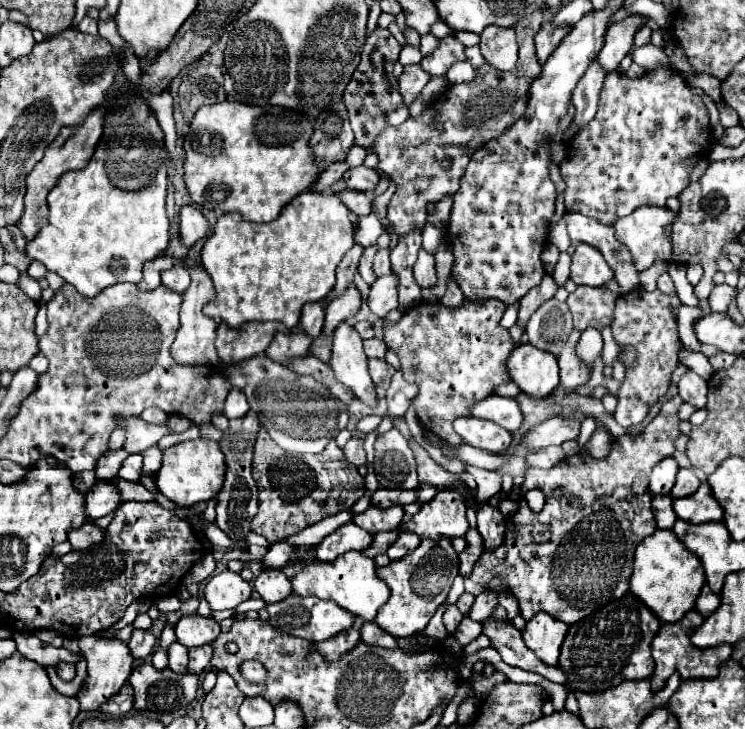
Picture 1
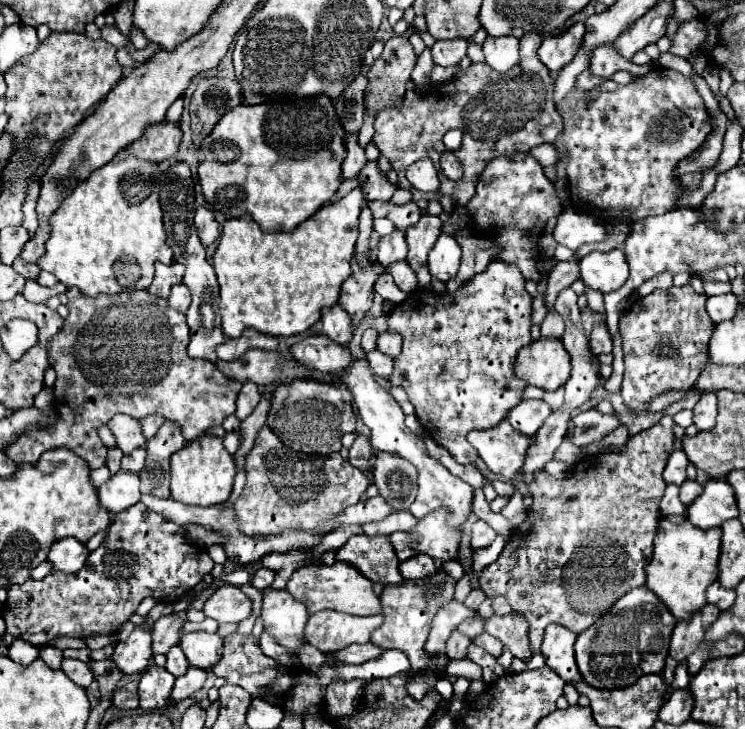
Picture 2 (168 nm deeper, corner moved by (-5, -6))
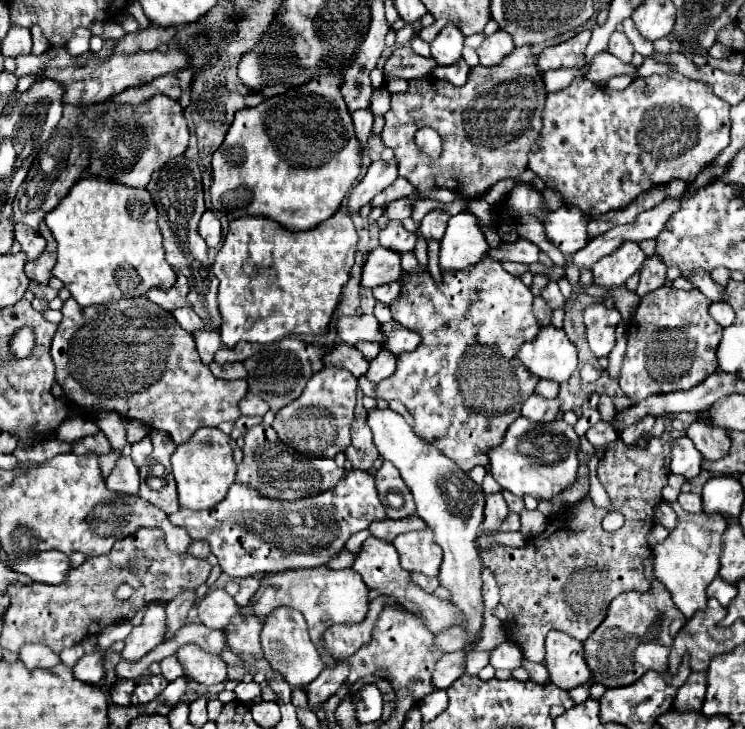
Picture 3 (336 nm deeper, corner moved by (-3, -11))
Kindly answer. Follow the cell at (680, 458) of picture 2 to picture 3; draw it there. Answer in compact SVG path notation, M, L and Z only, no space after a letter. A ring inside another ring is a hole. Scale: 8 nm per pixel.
M681 436L675 440L671 450L671 462L669 462L669 470L673 474L681 474L687 480L691 480L699 476L701 462L703 462L701 452L697 452L695 444L687 436Z

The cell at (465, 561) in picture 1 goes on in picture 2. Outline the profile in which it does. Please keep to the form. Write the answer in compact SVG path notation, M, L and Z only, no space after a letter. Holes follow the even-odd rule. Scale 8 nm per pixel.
M477 521L473 525L473 535L471 535L471 547L473 547L473 551L489 547L495 541L495 537L497 537L497 533L485 521Z

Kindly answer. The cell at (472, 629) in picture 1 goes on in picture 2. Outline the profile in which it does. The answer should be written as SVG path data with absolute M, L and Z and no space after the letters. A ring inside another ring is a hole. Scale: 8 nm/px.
M481 633L481 635L477 635L477 637L473 639L473 645L483 647L483 649L485 649L487 653L491 653L493 657L499 657L501 651L503 651L503 643L499 643L499 639L495 639L495 637L489 635L489 633Z

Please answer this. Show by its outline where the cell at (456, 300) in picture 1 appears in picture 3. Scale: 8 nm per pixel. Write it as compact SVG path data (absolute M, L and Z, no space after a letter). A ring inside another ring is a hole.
M519 238L517 244L505 244L505 242L503 242L501 248L489 250L489 256L497 258L497 260L507 258L507 260L513 260L513 262L533 264L533 262L537 262L539 252L541 252L541 250L539 250L533 242L529 242L529 240L525 240L525 238Z

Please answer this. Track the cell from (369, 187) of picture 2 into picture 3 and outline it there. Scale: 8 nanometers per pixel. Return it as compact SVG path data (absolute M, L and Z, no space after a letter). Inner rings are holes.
M397 178L389 188L385 188L381 194L377 194L371 204L373 206L383 206L383 204L389 204L393 200L399 200L399 198L405 198L405 196L413 196L417 190L413 184L409 184L405 178Z

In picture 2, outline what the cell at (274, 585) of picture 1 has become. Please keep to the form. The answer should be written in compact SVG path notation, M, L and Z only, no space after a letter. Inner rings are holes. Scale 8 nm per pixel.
M285 589L263 591L263 627L277 643L281 643L289 653L295 653L303 643L303 627L307 623L307 609L301 601L291 597Z

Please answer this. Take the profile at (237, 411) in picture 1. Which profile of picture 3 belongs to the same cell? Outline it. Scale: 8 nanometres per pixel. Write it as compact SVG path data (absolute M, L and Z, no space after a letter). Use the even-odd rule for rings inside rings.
M247 394L241 402L239 402L241 414L243 416L265 416L265 412L269 410L269 406L265 404L265 400L261 400L255 394Z

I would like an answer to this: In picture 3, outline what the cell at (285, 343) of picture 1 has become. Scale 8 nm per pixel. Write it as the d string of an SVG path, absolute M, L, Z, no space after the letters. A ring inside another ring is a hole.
M345 342L335 344L333 352L329 352L325 356L325 364L329 364L329 362L331 362L331 366L349 370L355 378L365 376L365 372L369 370L369 362L361 356L361 352L355 346L349 346Z

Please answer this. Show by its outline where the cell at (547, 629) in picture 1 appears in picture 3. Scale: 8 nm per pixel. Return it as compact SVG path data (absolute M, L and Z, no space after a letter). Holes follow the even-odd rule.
M549 632L547 634L547 670L551 674L551 682L563 690L571 690L591 678L589 666L583 656L583 644L567 636L565 632Z

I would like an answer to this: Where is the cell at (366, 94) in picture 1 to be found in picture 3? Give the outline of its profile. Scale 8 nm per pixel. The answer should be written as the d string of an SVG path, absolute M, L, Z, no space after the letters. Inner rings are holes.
M397 46L395 52L387 58L387 64L383 68L385 80L389 78L423 78L433 72L437 62L433 58L421 58L417 56L411 46Z

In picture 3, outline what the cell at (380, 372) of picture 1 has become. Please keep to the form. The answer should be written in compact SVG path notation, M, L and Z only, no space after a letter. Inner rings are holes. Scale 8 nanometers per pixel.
M381 348L379 356L375 360L371 360L371 366L369 366L369 372L365 374L365 378L373 384L381 382L383 378L389 378L395 372L395 360L397 360L397 356L393 352Z

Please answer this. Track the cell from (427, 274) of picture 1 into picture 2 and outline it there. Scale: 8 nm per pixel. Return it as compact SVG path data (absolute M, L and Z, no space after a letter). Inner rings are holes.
M441 233L435 247L429 251L427 267L431 277L447 283L447 279L451 279L451 275L455 275L455 271L459 269L459 259L461 259L459 243L455 243L451 235Z

